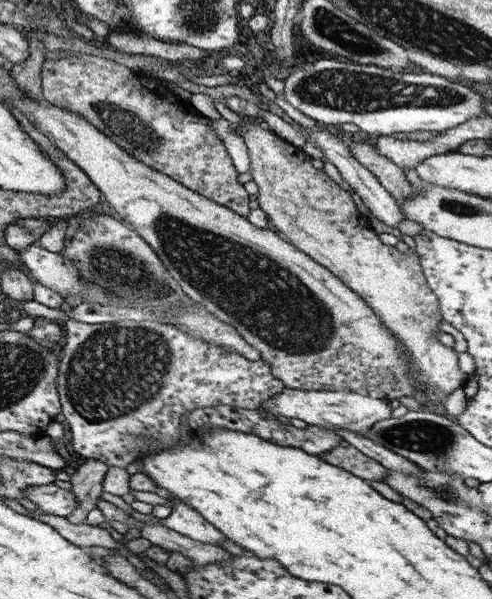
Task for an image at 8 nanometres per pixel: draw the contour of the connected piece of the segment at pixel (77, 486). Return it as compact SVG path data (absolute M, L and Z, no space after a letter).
M85 459L77 467L77 470L70 472L70 493L76 500L75 508L67 514L65 520L71 524L82 524L89 510L95 508L97 499L102 492L102 480L108 466L95 459Z

